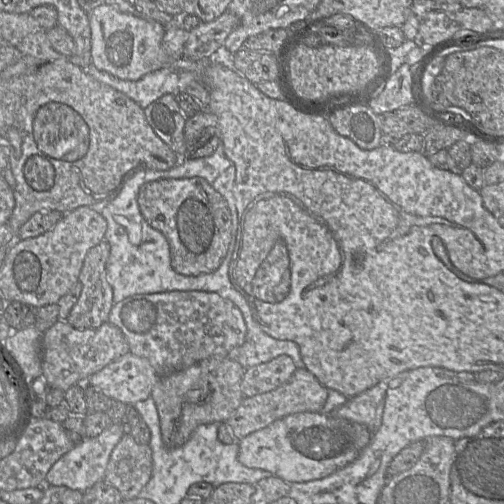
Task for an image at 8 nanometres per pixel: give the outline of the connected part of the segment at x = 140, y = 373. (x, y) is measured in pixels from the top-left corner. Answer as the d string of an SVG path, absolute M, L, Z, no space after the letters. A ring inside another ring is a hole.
M131 352L92 374L86 385L90 385L114 401L134 405L151 396L159 376L150 362Z

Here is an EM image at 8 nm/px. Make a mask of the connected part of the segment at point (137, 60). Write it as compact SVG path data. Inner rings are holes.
M103 3L89 13L91 62L99 70L123 80L138 80L145 74L169 67L172 60L162 48L165 27L153 20L121 12Z

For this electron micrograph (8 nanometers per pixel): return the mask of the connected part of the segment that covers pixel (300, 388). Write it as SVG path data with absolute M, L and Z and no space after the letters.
M297 368L288 382L278 388L252 397L244 397L239 407L226 421L237 441L267 427L286 416L303 412L322 412L328 397L328 389L306 368Z

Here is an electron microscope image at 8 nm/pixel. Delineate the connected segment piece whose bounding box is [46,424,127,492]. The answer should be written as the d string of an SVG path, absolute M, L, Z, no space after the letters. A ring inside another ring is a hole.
M109 424L99 435L83 438L52 465L46 475L46 485L65 486L85 492L96 482L104 479L111 453L126 432L122 424Z

